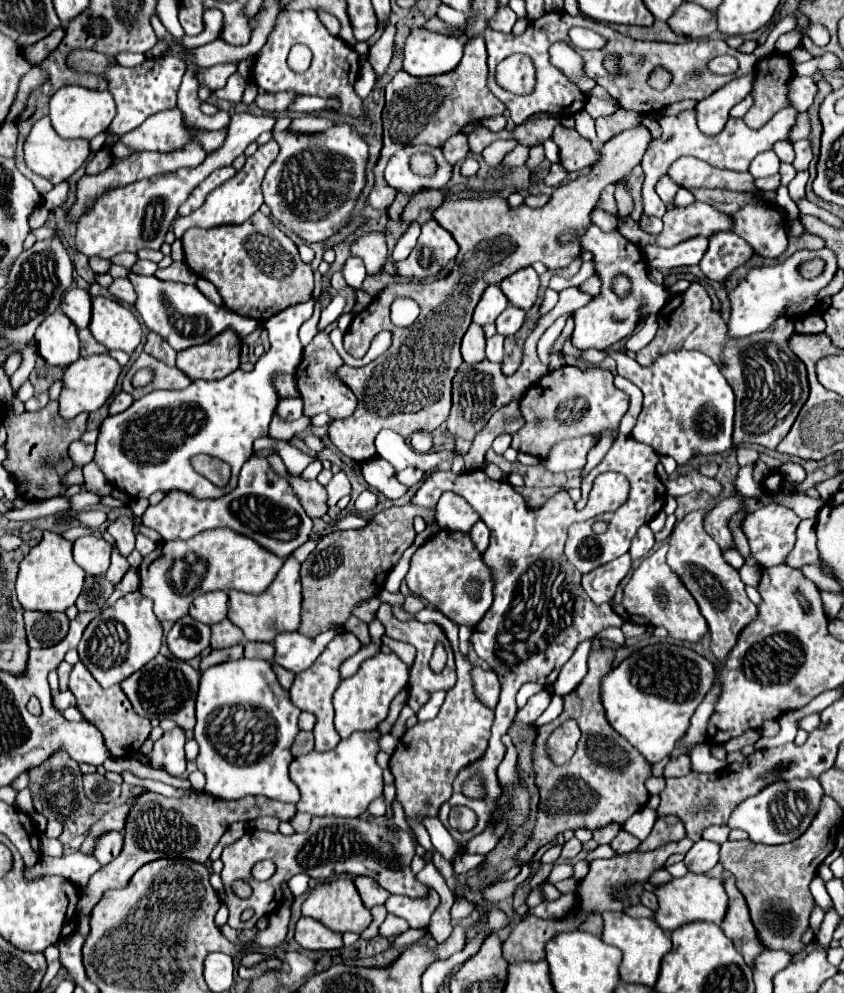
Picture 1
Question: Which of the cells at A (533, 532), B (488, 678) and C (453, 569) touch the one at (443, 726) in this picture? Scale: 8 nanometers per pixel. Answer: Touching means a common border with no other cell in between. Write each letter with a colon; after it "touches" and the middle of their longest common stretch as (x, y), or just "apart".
A: touches (470, 763)
B: touches (476, 691)
C: touches (445, 615)

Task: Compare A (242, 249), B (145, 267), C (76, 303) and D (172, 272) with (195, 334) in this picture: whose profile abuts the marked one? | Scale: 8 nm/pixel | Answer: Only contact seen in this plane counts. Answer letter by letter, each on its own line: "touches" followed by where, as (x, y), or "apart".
A: touches (241, 315)
B: touches (141, 273)
C: apart
D: touches (174, 281)

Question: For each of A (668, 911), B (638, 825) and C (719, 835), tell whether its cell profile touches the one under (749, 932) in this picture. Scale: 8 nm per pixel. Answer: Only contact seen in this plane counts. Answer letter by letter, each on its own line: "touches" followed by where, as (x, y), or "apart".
A: touches (728, 900)
B: apart
C: apart

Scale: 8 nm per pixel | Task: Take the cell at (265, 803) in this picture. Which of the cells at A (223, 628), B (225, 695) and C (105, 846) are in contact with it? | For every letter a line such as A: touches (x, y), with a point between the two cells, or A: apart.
A: apart
B: touches (248, 795)
C: touches (118, 853)

